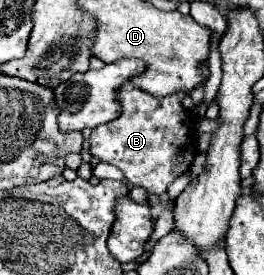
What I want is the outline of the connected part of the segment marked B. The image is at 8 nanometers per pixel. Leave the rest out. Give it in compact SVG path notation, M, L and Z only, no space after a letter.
M135 84L119 90L123 112L117 120L97 126L91 132L91 154L101 162L117 166L131 186L141 186L151 194L163 194L167 186L191 166L197 150L191 138L193 116L181 106L181 94L155 98Z

